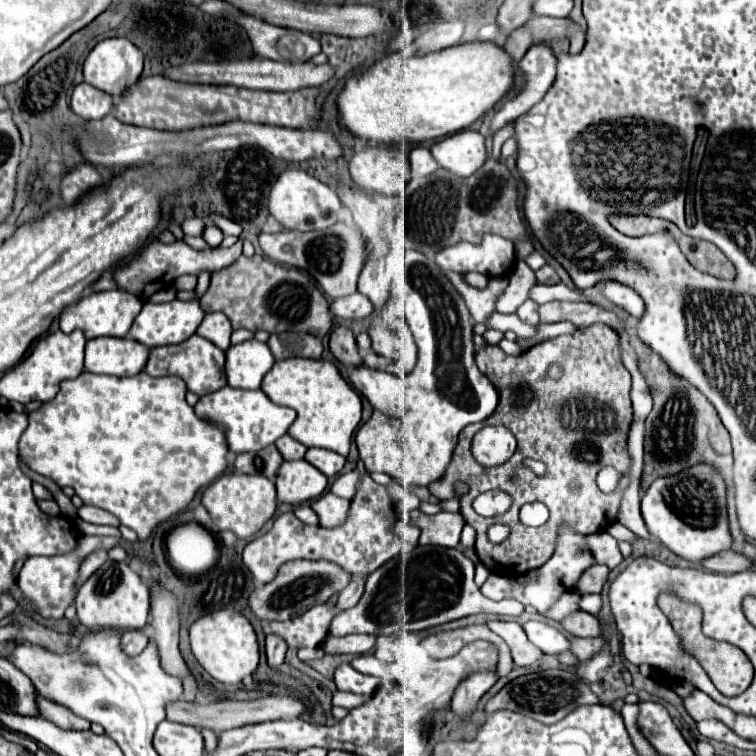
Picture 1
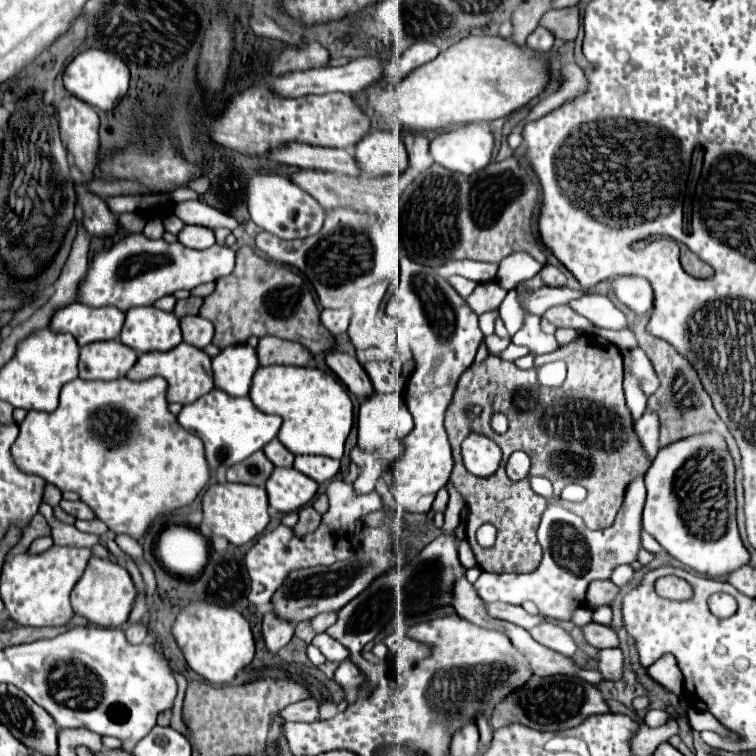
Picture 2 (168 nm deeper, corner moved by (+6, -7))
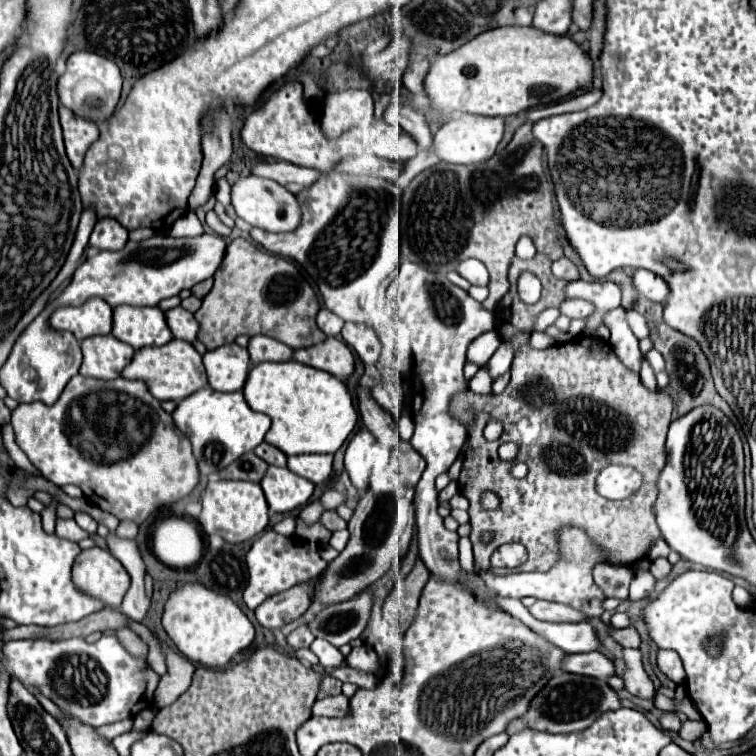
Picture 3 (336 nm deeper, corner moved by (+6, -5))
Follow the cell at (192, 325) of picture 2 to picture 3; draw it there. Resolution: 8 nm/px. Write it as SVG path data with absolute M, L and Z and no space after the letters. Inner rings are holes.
M177 306L173 310L167 310L165 312L165 318L167 318L167 324L173 330L173 336L175 338L185 340L185 342L191 342L191 344L197 340L199 322L195 320L195 316L191 312L187 312L185 308Z

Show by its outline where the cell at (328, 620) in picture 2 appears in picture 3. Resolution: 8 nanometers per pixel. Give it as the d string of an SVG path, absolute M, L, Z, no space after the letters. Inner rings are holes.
M307 622L301 624L299 628L295 628L295 630L289 634L289 638L287 638L287 642L289 642L291 648L309 648L313 640L315 640L315 636L313 636L313 632L309 630L309 624L307 624Z

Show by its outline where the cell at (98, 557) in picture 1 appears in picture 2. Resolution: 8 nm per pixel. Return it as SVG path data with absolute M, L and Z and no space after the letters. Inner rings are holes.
M42 502L39 512L47 518L47 522L51 526L51 536L53 536L57 546L89 546L91 548L91 546L95 546L99 542L99 536L79 532L75 526L57 520L53 516L53 510L51 510L49 504Z

